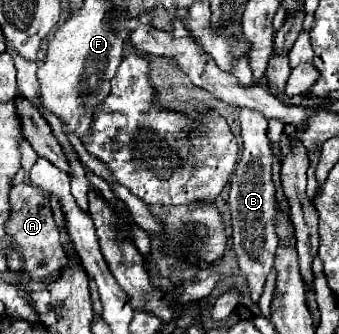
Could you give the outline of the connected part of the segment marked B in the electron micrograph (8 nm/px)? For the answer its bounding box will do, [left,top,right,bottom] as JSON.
[228,108,278,302]

